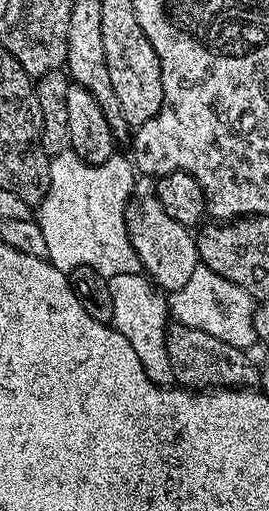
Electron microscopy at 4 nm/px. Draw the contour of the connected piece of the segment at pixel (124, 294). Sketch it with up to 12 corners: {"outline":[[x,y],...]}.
{"outline":[[141,273],[109,278],[111,325],[148,379],[174,381],[169,299]]}

